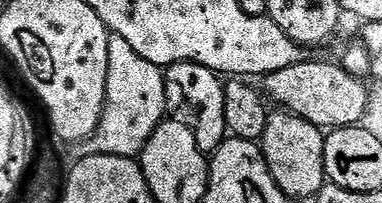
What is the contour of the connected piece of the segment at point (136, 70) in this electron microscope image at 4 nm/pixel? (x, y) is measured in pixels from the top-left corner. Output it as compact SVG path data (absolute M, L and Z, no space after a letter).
M110 35L107 42L107 76L109 95L107 107L91 137L92 151L98 156L140 157L145 143L166 119L165 73L147 58L135 54L124 38Z

